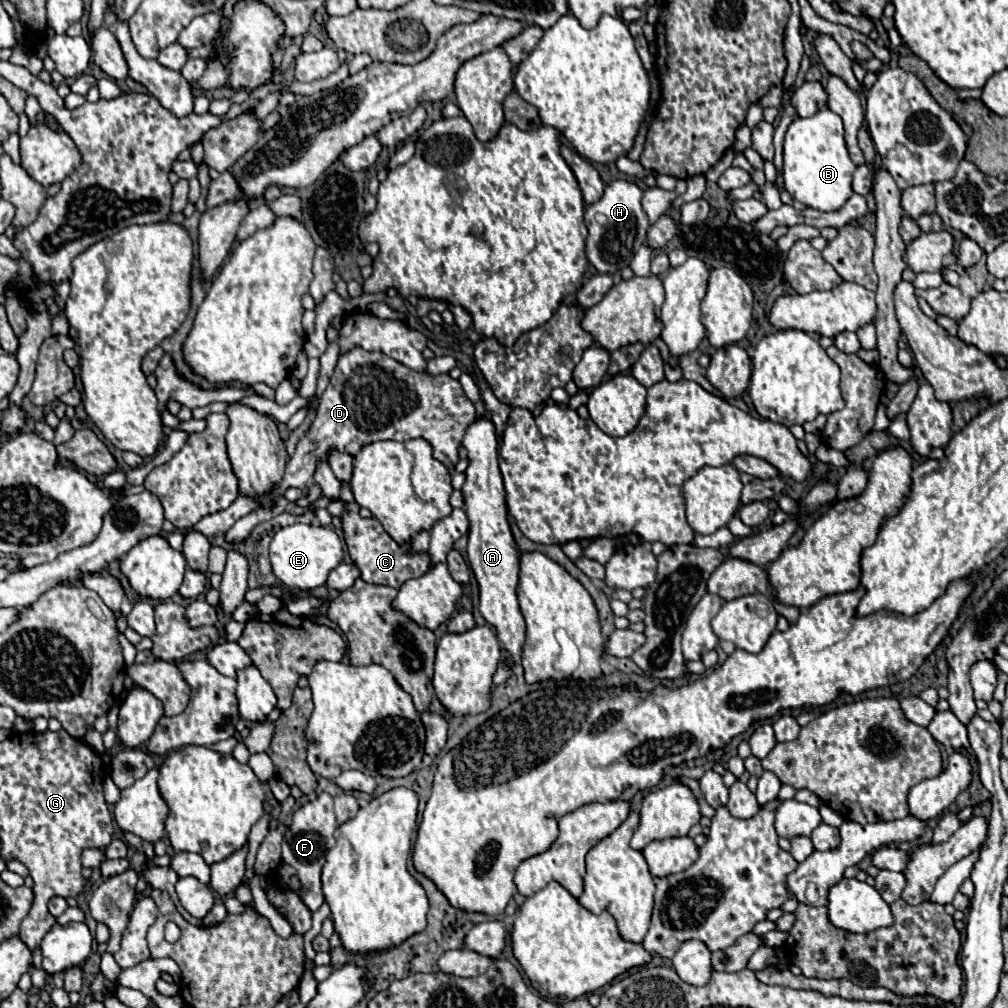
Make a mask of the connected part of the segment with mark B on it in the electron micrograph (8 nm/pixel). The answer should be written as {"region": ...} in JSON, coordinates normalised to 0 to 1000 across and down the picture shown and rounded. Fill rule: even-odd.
{"region":[[[815,108],[810,114],[796,118],[790,116],[778,138],[778,186],[780,189],[800,205],[812,209],[829,209],[841,195],[845,195],[845,172],[849,164],[845,162],[839,142],[833,114],[823,108]]]}

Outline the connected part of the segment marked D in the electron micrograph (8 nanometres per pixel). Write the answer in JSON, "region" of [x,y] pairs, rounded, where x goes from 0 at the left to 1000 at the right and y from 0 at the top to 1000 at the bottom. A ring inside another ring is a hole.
{"region":[[[353,344],[335,354],[333,368],[313,404],[310,424],[298,436],[294,449],[284,461],[282,475],[268,493],[282,491],[286,483],[302,485],[306,477],[310,477],[313,463],[319,457],[325,457],[329,445],[353,451],[361,441],[377,436],[405,438],[421,434],[431,443],[431,453],[444,465],[450,465],[458,434],[472,414],[468,398],[460,392],[458,382],[446,372],[415,370],[377,348],[361,348]]]}

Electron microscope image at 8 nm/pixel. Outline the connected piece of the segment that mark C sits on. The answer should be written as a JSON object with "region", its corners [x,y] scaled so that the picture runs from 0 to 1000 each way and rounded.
{"region":[[[345,499],[345,507],[343,511],[339,511],[339,527],[341,527],[341,535],[343,535],[343,543],[345,549],[349,553],[349,557],[353,559],[353,563],[359,568],[359,574],[363,578],[373,578],[373,580],[387,580],[391,584],[397,584],[405,574],[411,572],[419,572],[425,563],[427,563],[427,553],[421,549],[417,551],[407,551],[405,549],[405,541],[395,541],[383,527],[381,523],[371,515],[359,515],[355,511],[353,499]]]}

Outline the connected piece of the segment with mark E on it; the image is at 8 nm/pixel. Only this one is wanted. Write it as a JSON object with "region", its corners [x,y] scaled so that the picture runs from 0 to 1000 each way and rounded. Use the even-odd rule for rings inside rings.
{"region":[[[292,519],[288,523],[280,523],[270,539],[268,539],[268,559],[270,566],[286,582],[296,582],[296,584],[313,584],[323,578],[323,572],[337,557],[341,555],[339,547],[339,537],[327,523],[313,523],[313,521],[302,521],[302,519]]]}

